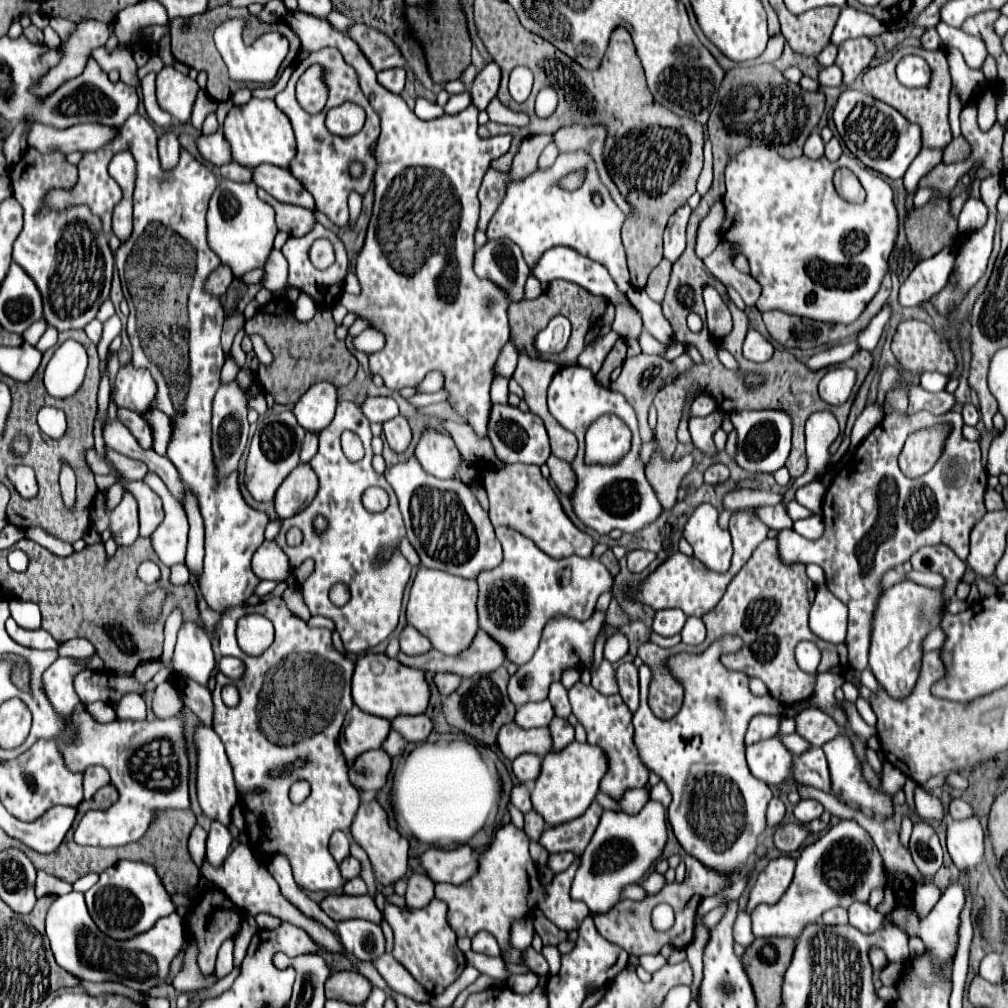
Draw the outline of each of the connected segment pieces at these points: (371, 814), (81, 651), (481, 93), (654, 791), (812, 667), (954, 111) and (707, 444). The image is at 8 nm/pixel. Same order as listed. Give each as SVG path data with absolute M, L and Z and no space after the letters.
M377 800L361 802L357 816L351 824L351 836L355 842L361 844L361 848L367 852L371 866L375 870L375 880L383 886L393 886L395 882L403 880L407 874L407 860L409 860L409 840L403 838L395 828L389 826L387 812L379 806Z
M75 638L75 640L67 640L59 646L59 656L71 656L71 658L91 658L95 656L95 648L91 648L89 640L83 638Z
M489 62L475 78L473 86L471 86L471 96L473 96L473 104L481 110L487 108L487 104L495 98L497 90L499 90L499 82L501 82L501 68L495 62Z
M659 782L657 786L651 788L651 800L661 802L665 808L669 806L669 802L671 802L671 794L669 794L669 790L667 790L667 786L665 786L663 782Z
M799 642L795 656L797 656L797 664L799 664L801 670L817 672L821 654L819 654L819 648L813 642Z
M951 92L951 94L949 94L949 124L953 137L959 137L961 135L961 108L963 108L963 102L959 100L959 94L957 94L957 92Z
M713 412L709 416L703 416L703 418L695 416L695 418L689 420L689 430L691 430L693 444L707 454L715 452L713 432L721 426L721 418L723 418L723 412Z

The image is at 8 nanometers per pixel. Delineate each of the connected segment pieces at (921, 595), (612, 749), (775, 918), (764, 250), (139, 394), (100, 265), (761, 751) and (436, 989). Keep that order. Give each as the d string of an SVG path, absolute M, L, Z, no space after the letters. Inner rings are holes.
M905 580L889 590L883 592L879 608L873 620L873 634L871 634L871 652L869 652L869 668L877 678L879 686L893 698L903 698L911 694L919 680L919 668L923 658L923 640L927 634L939 626L939 620L945 610L945 600L941 590L927 588ZM919 612L931 612L927 620L919 620Z
M579 680L569 690L569 700L573 706L573 714L587 730L587 742L601 746L603 752L607 754L609 770L607 770L605 778L601 780L601 786L599 786L601 792L609 794L611 798L619 798L627 788L643 788L649 778L649 768L643 764L639 750L635 748L635 742L633 742L635 732L633 732L633 724L631 724L631 712L623 704L621 696L619 694L603 696L601 692L591 688L591 684L587 686Z
M841 820L819 840L809 844L797 858L795 878L789 890L783 894L783 898L773 906L759 904L751 912L753 934L757 938L769 936L799 938L803 926L817 924L823 912L835 906L849 910L853 902L867 904L869 894L875 888L883 886L885 886L885 866L871 836L855 820Z
M755 148L755 162L753 164L745 164L743 160L739 160L739 164L731 164L731 168L725 170L725 180L727 180L727 194L723 198L723 204L725 204L725 210L727 210L727 218L723 222L723 238L727 238L729 242L741 246L741 252L747 256L747 260L751 264L751 276L763 288L761 298L757 302L757 308L761 312L781 310L781 312L787 312L787 314L797 314L797 316L803 316L803 318L811 318L811 320L819 320L819 322L829 322L829 324L837 324L837 322L851 324L851 322L855 322L859 318L859 314L865 310L865 306L869 304L869 300L875 296L875 292L881 288L881 282L883 282L883 278L887 274L887 268L889 268L889 256L891 256L891 252L895 248L895 240L897 240L897 234L899 234L899 214L897 214L895 202L893 202L893 190L891 190L891 186L889 184L885 186L882 177L862 162L859 162L859 159L853 154L849 156L843 152L837 162L829 162L825 156L819 158L819 160L809 160L805 156L793 158L793 160L785 160L785 158L781 158L771 148L765 148L765 150ZM837 168L849 168L861 180L861 186L867 192L865 202L851 204L851 202L845 202L835 192L833 174L835 174Z
M129 364L119 368L115 384L115 404L133 412L145 412L155 398L155 382L147 370L135 370Z
M33 148L25 150L23 158L19 164L11 166L9 172L11 186L13 186L13 196L25 210L25 224L21 234L15 240L13 246L13 260L27 270L27 274L35 280L37 288L43 294L43 314L45 320L55 326L57 330L73 330L73 328L85 328L97 314L99 306L109 298L109 288L111 288L111 276L113 276L113 252L109 248L109 240L103 232L103 222L99 216L91 212L85 204L75 206L75 208L65 208L61 210L51 210L45 208L45 196L49 190L71 190L75 180L77 180L77 168L67 162L63 152L49 152L41 154L35 152Z
M781 734L747 746L747 764L751 774L769 786L793 780L795 756L781 742Z
M433 900L423 910L403 910L391 902L385 902L383 914L395 934L395 948L393 948L395 960L401 962L411 972L411 976L427 988L431 996L443 994L445 988L451 986L467 966L465 956L455 944L457 940L455 932L449 928L445 920L447 906L441 900Z

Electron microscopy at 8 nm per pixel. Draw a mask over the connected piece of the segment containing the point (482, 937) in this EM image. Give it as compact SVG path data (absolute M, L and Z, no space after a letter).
M479 932L473 936L473 950L479 954L487 954L487 956L499 956L501 954L497 940L489 932Z

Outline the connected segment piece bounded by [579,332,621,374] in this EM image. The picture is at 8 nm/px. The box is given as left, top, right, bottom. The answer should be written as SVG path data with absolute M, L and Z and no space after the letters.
M609 332L609 334L605 334L605 336L595 338L595 340L581 352L579 364L581 364L581 366L587 366L587 368L595 374L595 372L601 368L605 356L611 352L611 348L615 346L615 342L617 342L619 338L621 338L621 336L619 336L617 332Z

